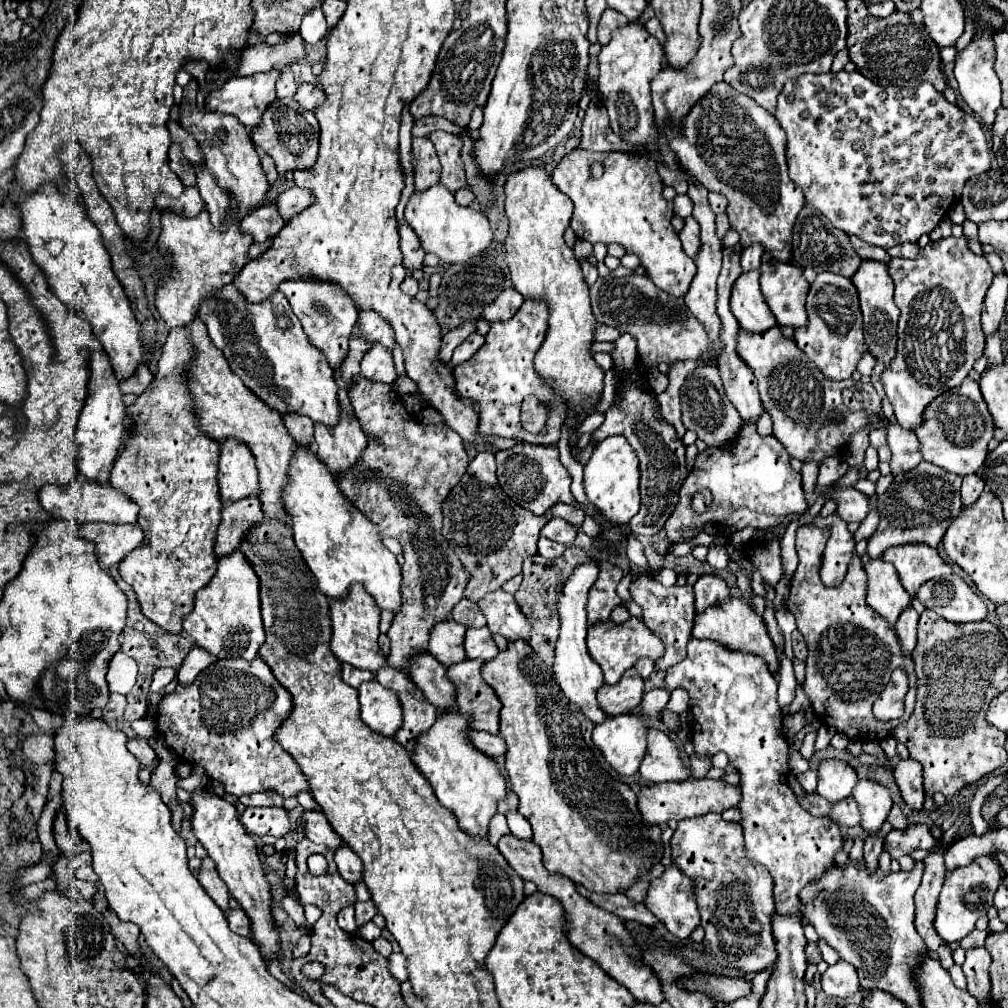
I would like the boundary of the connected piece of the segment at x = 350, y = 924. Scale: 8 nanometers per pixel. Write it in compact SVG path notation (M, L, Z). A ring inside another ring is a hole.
M351 905L339 911L337 922L343 931L347 931L347 933L355 933L357 925L355 925L355 915L353 915L353 907L351 907Z

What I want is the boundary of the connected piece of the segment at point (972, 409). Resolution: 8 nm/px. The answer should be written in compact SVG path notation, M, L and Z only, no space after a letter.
M965 377L961 387L943 391L935 397L923 413L923 423L915 427L915 435L921 443L923 461L945 467L955 475L977 473L987 457L987 445L993 439L993 417L987 411L987 403L981 397L979 383Z

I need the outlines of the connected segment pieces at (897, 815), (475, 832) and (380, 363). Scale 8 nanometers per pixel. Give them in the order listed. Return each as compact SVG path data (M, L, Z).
M893 805L893 809L891 809L891 813L889 813L889 819L887 819L887 821L891 823L891 827L893 827L893 829L899 829L899 831L903 831L903 829L907 829L907 827L909 827L905 813L903 813L897 805Z
M457 709L439 713L429 731L417 737L411 761L431 783L441 805L459 819L461 829L473 837L487 837L487 825L497 813L497 801L505 797L505 777L489 755L473 747L469 739L469 731L473 731L469 719L469 715Z
M373 343L373 347L365 353L361 361L361 373L373 381L393 383L397 379L397 371L393 365L391 351L381 343Z

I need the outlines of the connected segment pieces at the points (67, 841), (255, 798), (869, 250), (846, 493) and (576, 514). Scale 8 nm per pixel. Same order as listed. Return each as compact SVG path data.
M63 809L57 811L57 817L55 817L55 821L53 821L53 837L55 837L57 847L59 847L67 857L83 851L83 841L81 841L81 837L75 833L75 829L71 829L71 827L67 825L67 815L65 815Z
M261 791L261 793L239 797L239 803L243 803L245 807L267 807L267 805L283 807L283 797L277 795L275 791L265 791L265 793Z
M849 235L849 241L851 241L853 249L857 251L857 255L861 255L861 259L873 259L873 261L883 261L883 263L889 263L891 261L891 257L887 255L887 251L881 249L881 247L869 245L869 243L853 237L853 235Z
M831 483L827 487L827 497L833 499L837 503L835 513L843 519L843 521L863 521L865 513L869 511L869 497L865 493L859 493L853 487L837 487L835 483Z
M553 505L551 507L551 515L553 517L561 517L565 519L567 523L579 527L583 523L583 517L585 517L585 511L583 509L577 509L573 505Z

